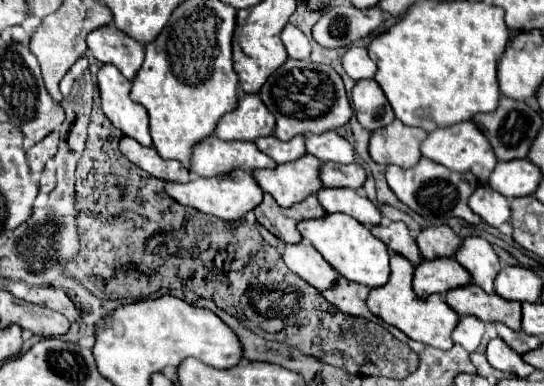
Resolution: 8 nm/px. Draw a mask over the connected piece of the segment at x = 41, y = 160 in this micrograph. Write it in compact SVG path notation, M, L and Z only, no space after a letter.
M58 132L48 134L44 140L36 142L32 148L28 148L26 158L28 158L28 164L32 168L32 174L42 172L46 160L52 158L56 154L56 150L58 150Z

